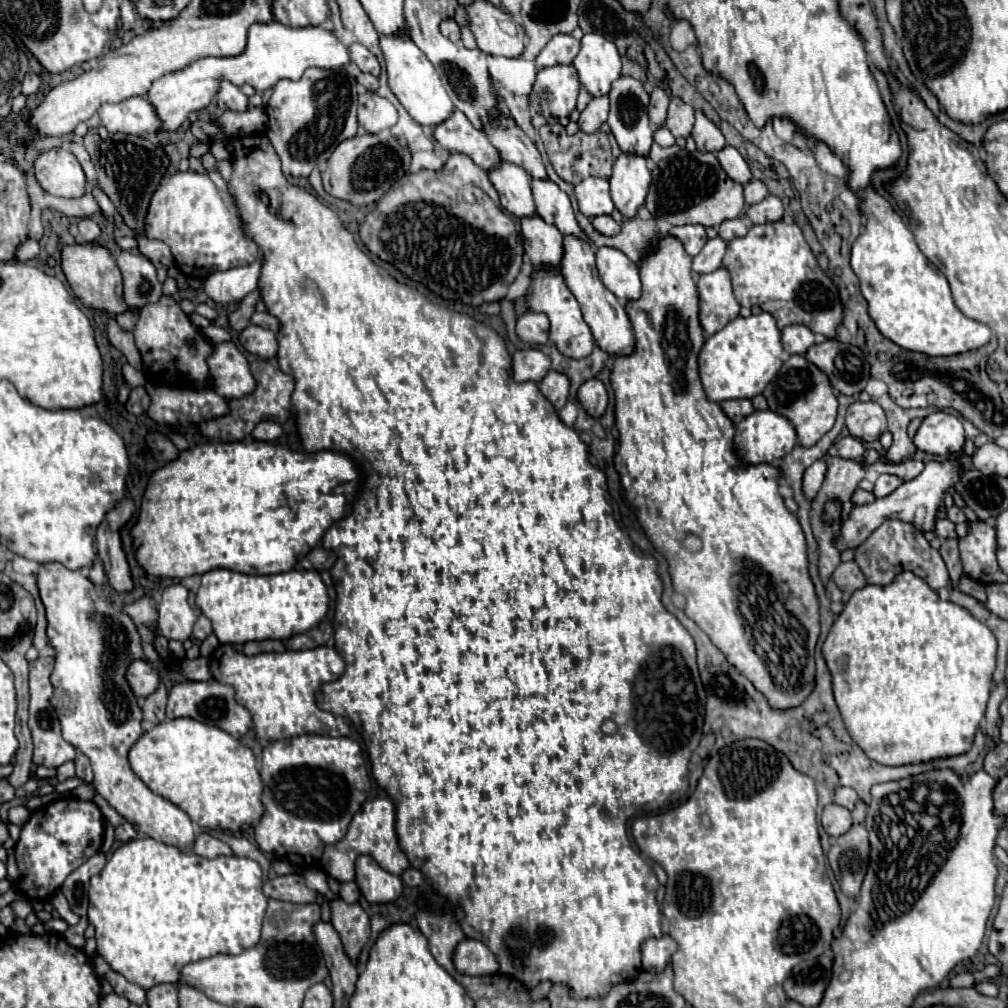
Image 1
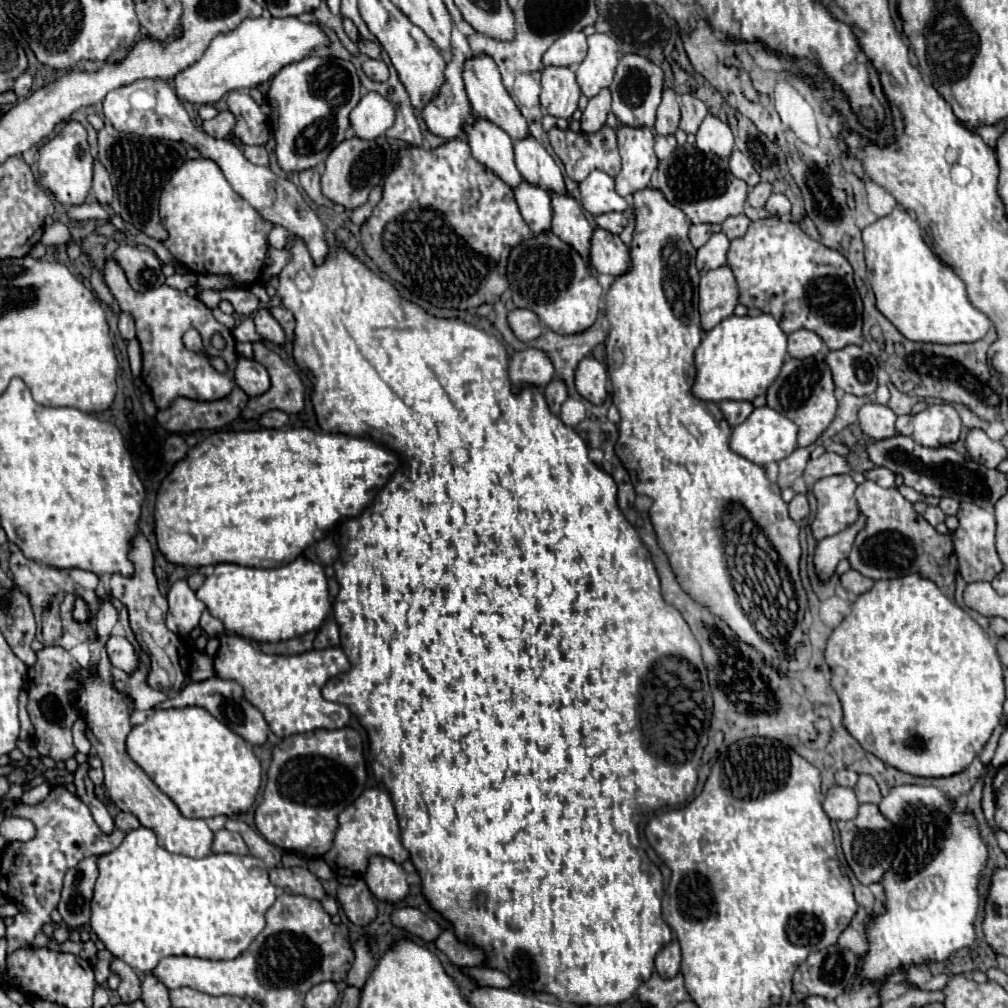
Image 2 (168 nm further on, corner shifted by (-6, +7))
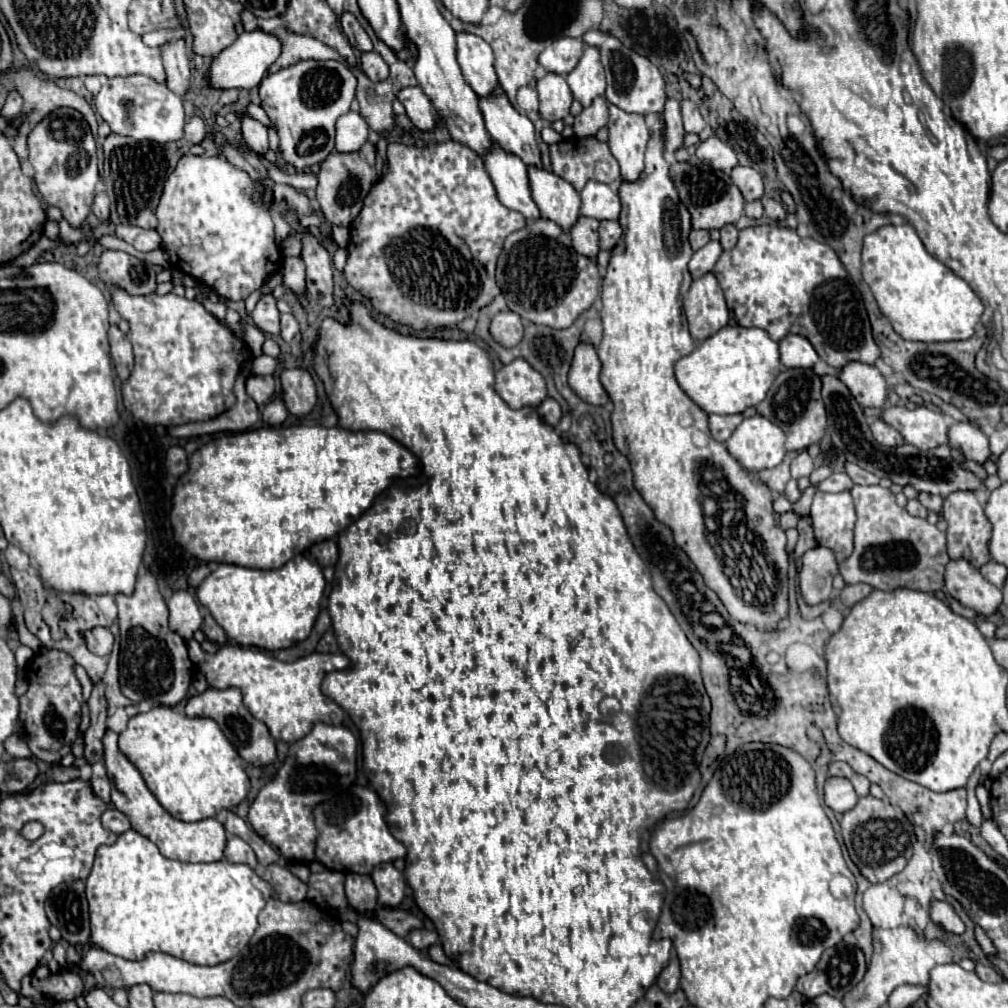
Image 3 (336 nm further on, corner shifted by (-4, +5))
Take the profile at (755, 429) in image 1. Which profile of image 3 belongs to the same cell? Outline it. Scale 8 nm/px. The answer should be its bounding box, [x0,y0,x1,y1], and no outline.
[725,416,787,472]

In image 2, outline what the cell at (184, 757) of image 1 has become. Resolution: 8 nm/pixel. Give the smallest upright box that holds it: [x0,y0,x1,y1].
[127,706,261,818]

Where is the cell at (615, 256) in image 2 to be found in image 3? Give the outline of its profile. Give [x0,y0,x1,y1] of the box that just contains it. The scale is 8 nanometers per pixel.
[569,216,599,260]

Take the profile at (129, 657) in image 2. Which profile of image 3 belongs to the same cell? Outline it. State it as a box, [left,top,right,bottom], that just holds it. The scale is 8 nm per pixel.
[81,628,113,656]

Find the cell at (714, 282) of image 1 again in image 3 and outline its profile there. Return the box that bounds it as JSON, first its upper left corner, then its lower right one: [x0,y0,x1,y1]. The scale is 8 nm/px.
[683,274,729,342]

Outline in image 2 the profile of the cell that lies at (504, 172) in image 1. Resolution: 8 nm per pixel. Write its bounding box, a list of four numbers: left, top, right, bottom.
[465,118,523,188]

